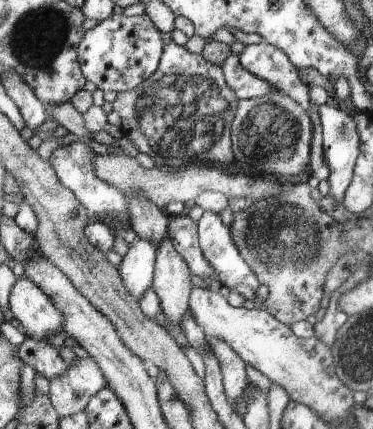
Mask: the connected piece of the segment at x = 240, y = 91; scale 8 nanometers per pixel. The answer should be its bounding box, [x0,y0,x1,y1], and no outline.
[221,56,274,101]

